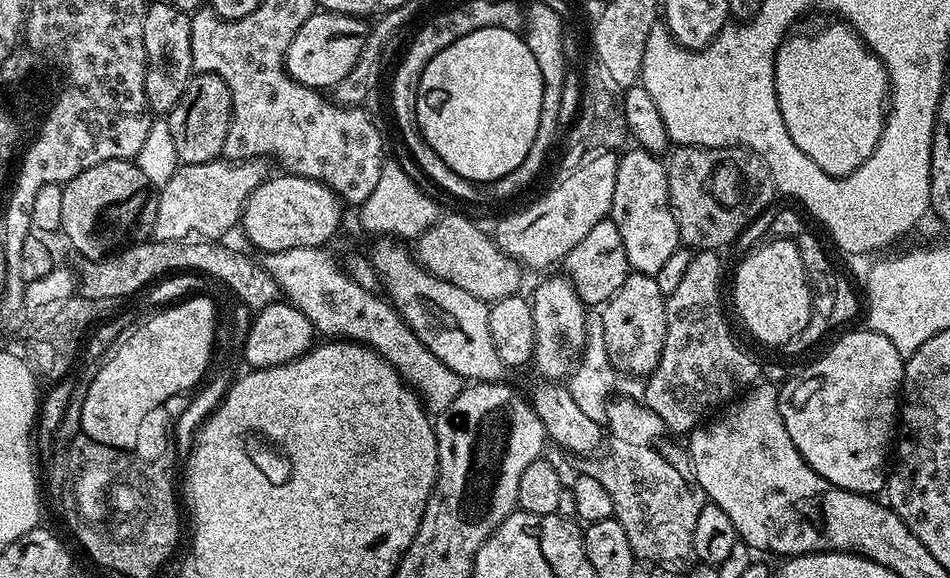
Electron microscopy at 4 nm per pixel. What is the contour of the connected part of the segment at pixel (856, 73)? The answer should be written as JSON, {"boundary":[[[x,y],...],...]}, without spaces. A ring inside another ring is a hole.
{"boundary":[[[832,22],[813,32],[789,35],[776,52],[776,97],[782,122],[794,138],[794,146],[831,176],[849,176],[878,146],[878,138],[884,129],[886,105],[890,100],[888,72],[871,48],[857,32],[843,22]]]}

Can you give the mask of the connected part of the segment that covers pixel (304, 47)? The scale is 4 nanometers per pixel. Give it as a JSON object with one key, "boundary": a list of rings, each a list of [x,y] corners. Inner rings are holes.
{"boundary":[[[317,10],[294,34],[290,46],[286,50],[284,65],[288,73],[302,86],[317,90],[332,90],[341,84],[354,70],[358,58],[364,49],[364,43],[368,41],[370,24],[367,19],[350,14],[338,14],[337,12],[325,12]]]}

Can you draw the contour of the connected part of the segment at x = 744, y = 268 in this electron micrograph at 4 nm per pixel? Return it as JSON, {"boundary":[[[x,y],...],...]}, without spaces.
{"boundary":[[[769,239],[736,268],[736,312],[764,344],[784,345],[812,318],[812,291],[792,240]]]}

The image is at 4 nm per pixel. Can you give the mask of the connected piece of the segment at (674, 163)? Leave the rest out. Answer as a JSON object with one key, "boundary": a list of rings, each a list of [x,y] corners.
{"boundary":[[[691,146],[677,147],[667,157],[668,169],[668,201],[672,207],[674,218],[678,222],[680,239],[693,250],[720,250],[723,244],[736,240],[740,231],[755,218],[759,212],[764,212],[777,195],[776,185],[772,182],[772,173],[762,162],[757,152],[748,148],[693,148]]]}

